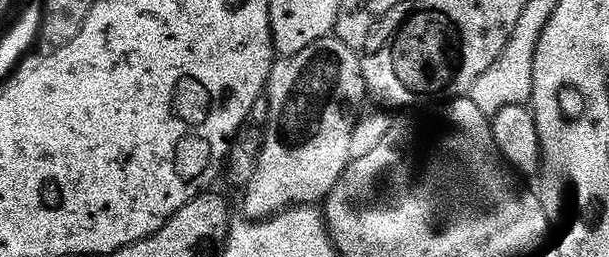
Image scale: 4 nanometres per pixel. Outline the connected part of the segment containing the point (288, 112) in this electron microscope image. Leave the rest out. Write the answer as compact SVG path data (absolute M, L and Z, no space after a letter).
M333 35L306 47L306 51L280 57L268 76L266 96L270 111L266 126L268 134L264 137L256 170L248 181L248 190L244 193L243 216L257 222L269 220L285 209L319 206L332 194L341 175L353 162L350 143L354 139L356 122L366 105L364 97L369 96L369 91L364 82L359 55L346 47L339 36Z

